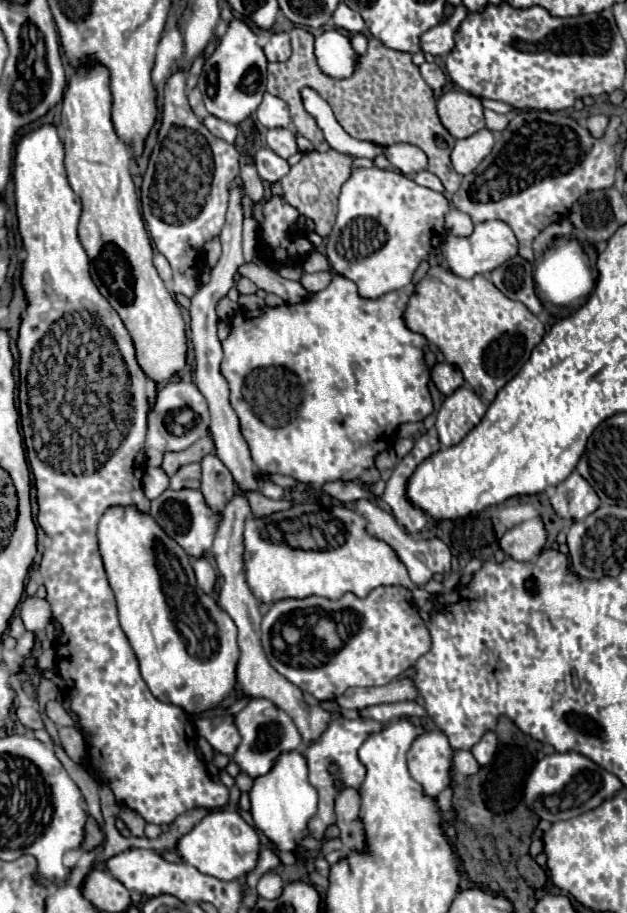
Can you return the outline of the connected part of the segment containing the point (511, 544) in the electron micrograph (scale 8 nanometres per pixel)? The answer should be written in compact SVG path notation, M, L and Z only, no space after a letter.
M541 517L523 521L501 537L501 549L505 551L505 555L517 561L533 561L541 553L545 543L547 529Z

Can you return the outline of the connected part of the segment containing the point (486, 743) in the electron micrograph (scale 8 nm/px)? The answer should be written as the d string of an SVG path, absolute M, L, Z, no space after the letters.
M493 731L485 733L485 737L471 749L473 757L477 759L477 763L479 763L481 767L485 767L485 765L493 759L495 751L497 751L497 737L495 737Z

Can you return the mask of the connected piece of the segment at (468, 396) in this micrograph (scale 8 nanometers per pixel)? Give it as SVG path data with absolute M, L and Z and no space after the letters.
M459 387L453 395L449 395L437 411L437 433L443 447L451 447L459 443L485 415L487 405L479 399L479 395L467 387Z

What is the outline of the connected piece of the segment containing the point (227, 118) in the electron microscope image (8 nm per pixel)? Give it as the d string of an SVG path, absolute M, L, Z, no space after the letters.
M233 19L227 25L227 31L221 37L221 43L217 45L215 53L205 61L203 73L197 83L199 91L203 93L207 111L225 123L239 125L241 121L249 119L261 105L265 81L267 81L267 59L263 55L263 49L257 45L257 35L249 29L247 23Z

